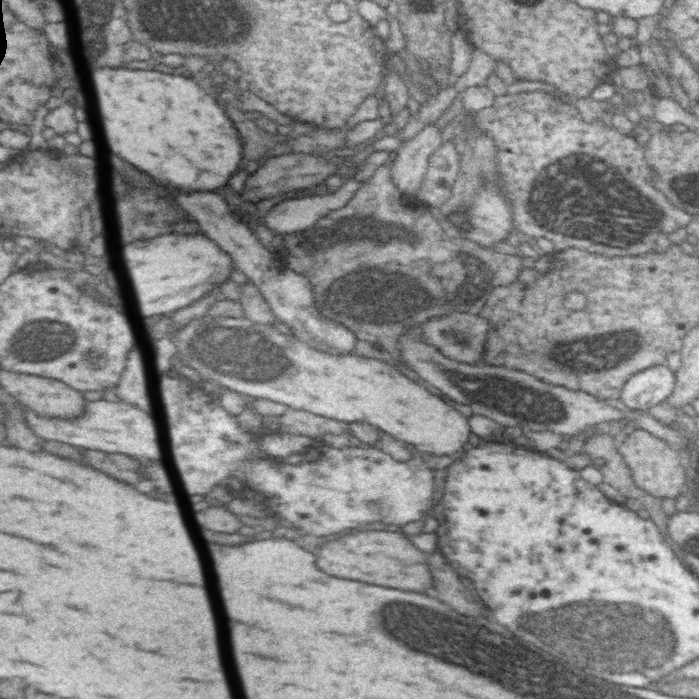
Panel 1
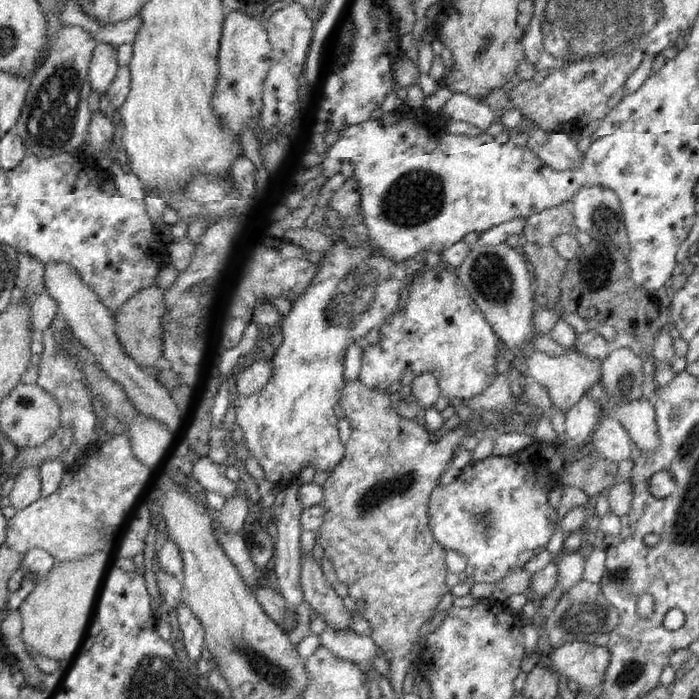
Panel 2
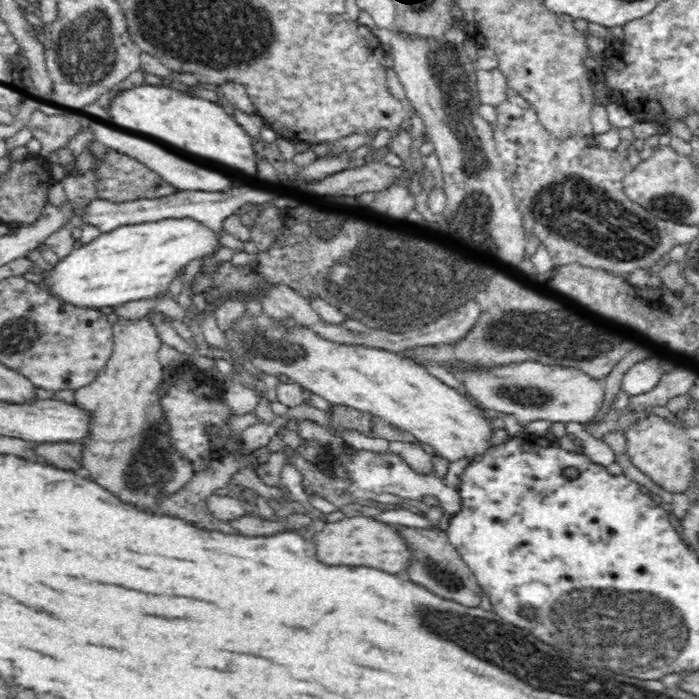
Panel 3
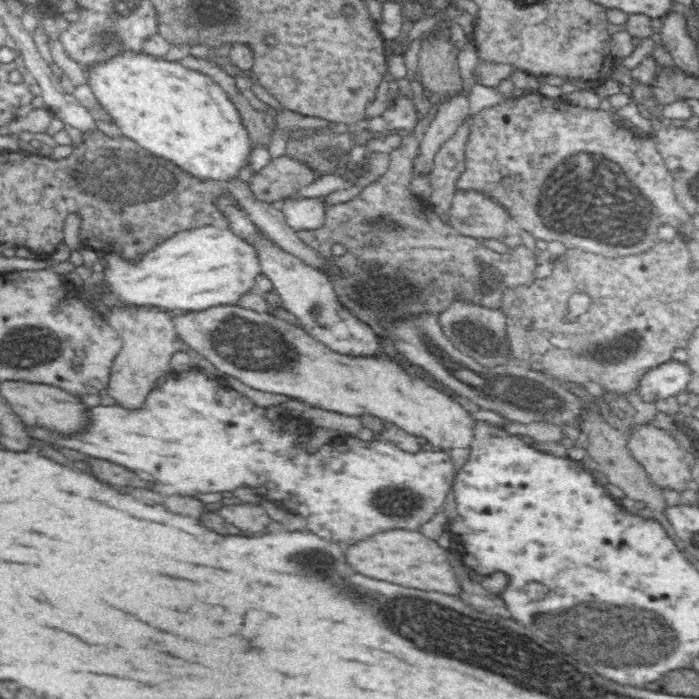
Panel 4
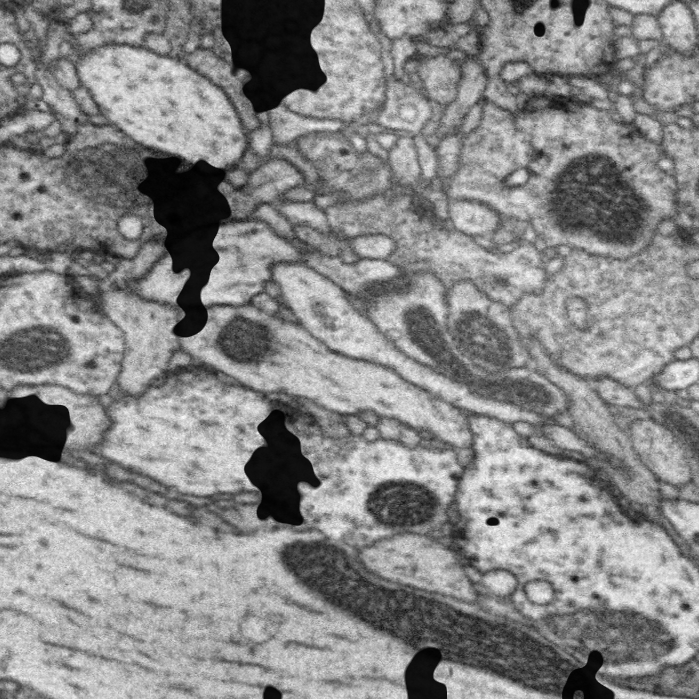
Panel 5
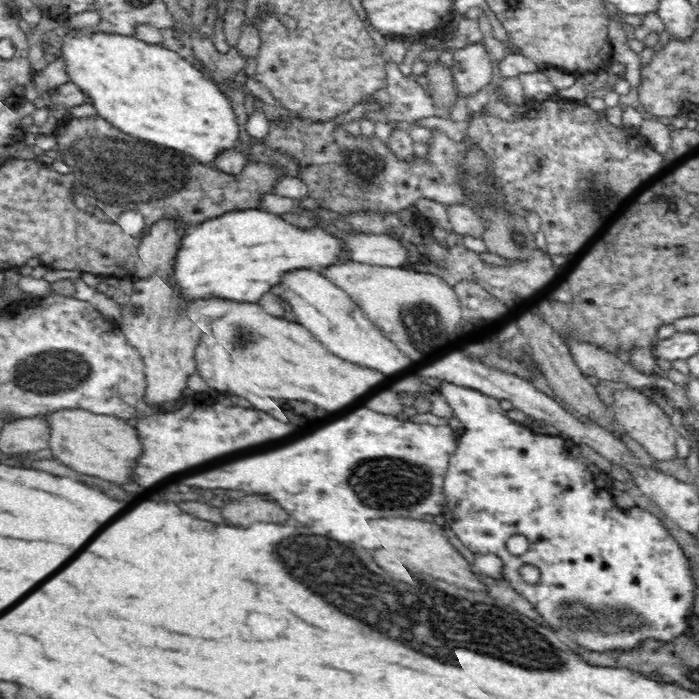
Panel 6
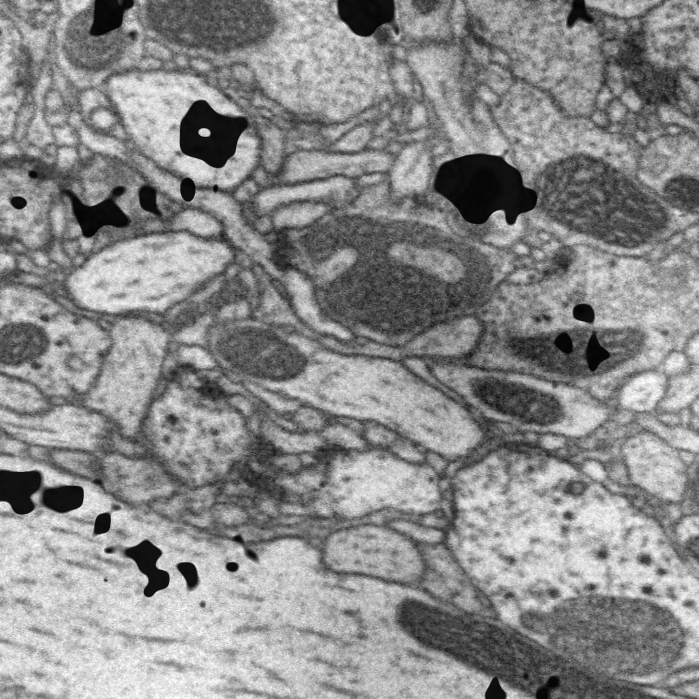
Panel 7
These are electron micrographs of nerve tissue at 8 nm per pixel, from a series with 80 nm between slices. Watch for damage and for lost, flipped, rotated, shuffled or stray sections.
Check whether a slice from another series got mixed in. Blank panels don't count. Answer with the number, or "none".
2

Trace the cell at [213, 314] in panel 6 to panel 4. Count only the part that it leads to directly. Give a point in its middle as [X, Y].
[264, 352]

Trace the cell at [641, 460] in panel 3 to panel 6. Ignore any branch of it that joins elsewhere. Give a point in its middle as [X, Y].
[641, 419]

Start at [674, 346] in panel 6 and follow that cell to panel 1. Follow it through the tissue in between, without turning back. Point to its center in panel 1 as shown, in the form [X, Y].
[644, 391]

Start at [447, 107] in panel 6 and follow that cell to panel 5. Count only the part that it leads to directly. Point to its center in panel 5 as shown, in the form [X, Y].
[442, 77]

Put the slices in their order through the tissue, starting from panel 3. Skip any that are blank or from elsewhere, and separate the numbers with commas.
3, 7, 1, 4, 5, 6

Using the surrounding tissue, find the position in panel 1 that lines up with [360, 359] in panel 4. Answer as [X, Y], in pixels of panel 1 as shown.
[349, 362]

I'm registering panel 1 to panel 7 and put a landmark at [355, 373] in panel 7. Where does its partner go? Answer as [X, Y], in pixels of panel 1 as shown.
[343, 376]

